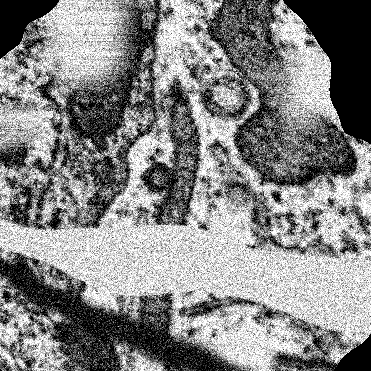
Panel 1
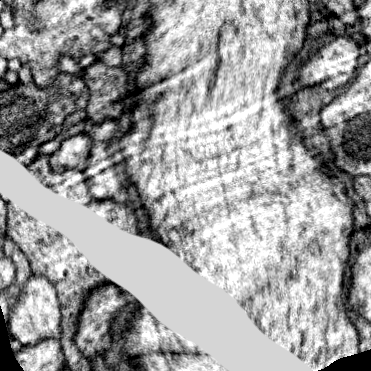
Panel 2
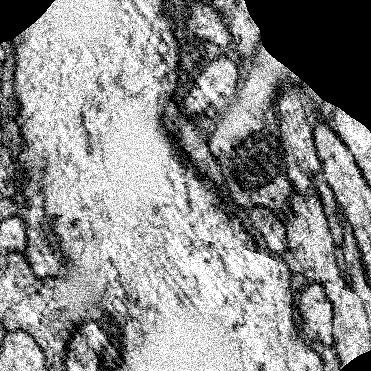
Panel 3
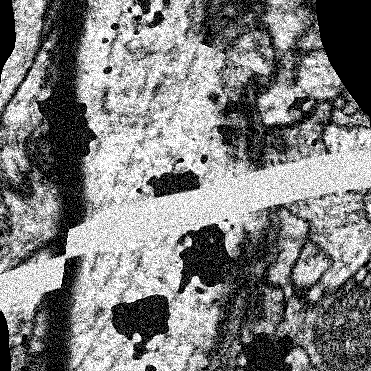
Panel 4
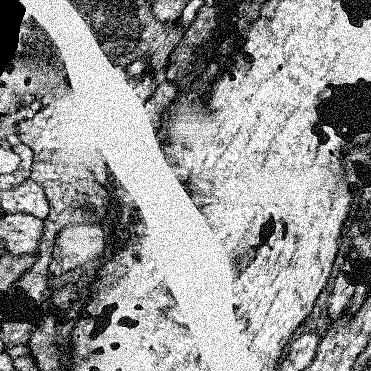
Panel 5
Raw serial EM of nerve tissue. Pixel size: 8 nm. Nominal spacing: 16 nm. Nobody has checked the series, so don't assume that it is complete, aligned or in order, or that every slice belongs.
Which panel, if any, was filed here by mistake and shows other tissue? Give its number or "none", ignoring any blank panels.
1

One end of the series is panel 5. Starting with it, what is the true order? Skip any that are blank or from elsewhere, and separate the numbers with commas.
5, 4, 3, 2

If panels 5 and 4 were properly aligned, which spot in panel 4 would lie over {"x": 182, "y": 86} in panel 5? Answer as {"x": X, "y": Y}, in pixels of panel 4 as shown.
{"x": 262, "y": 282}

